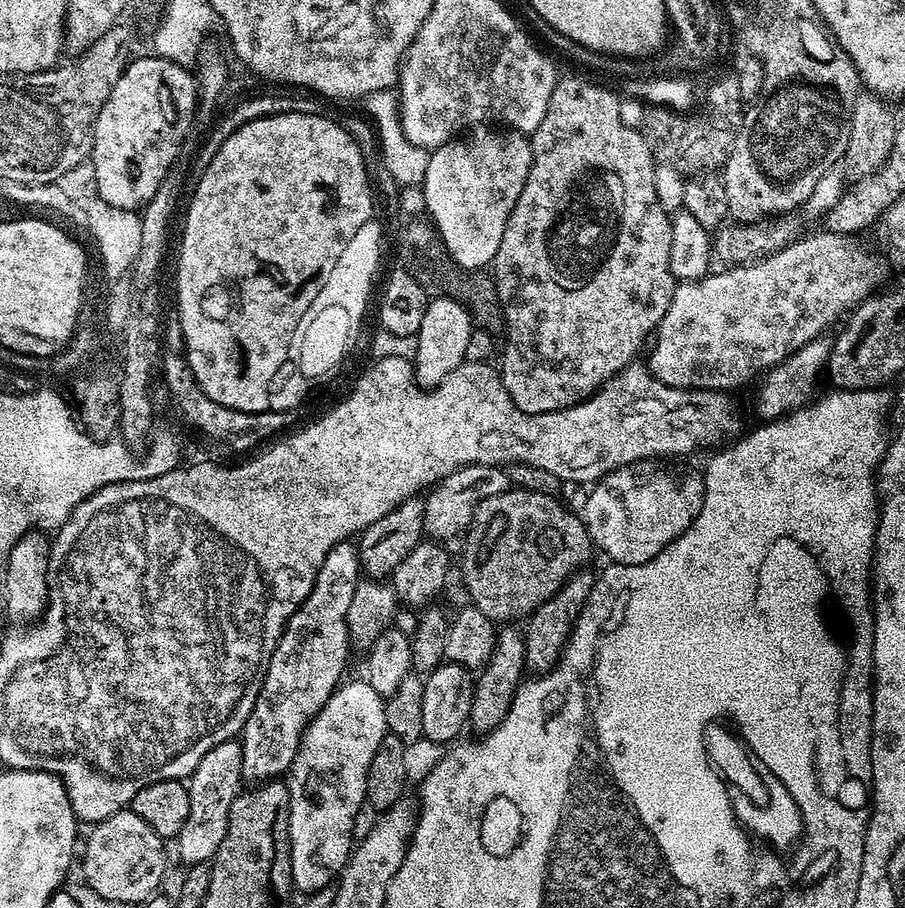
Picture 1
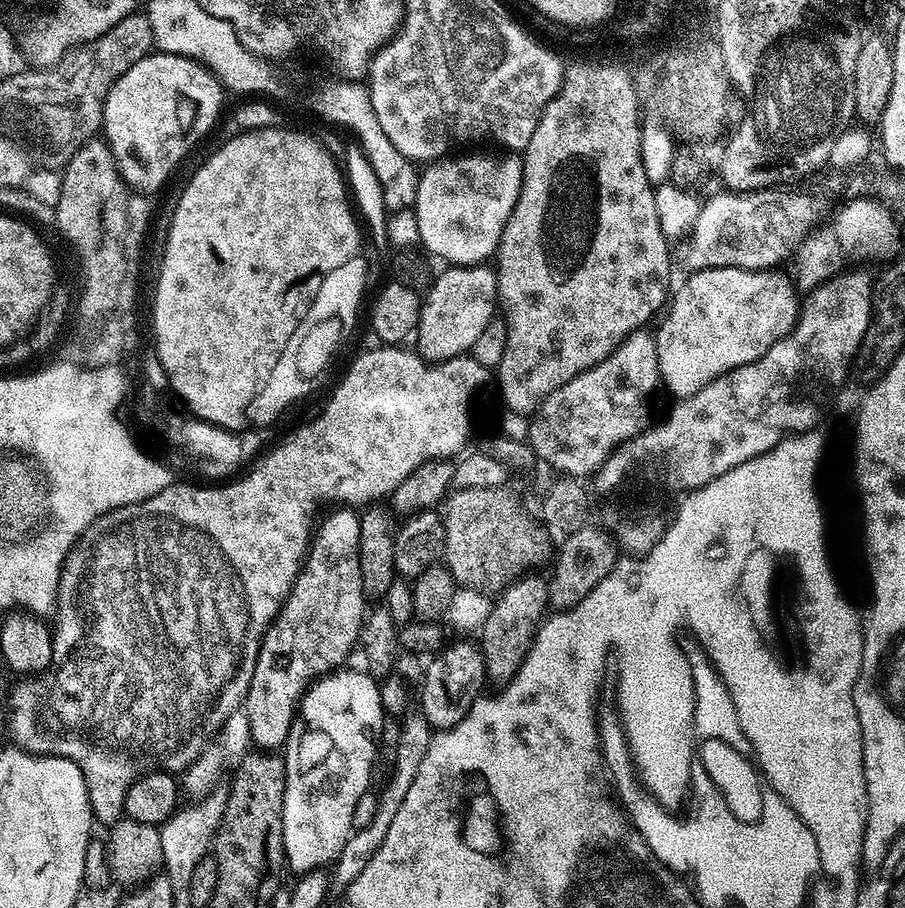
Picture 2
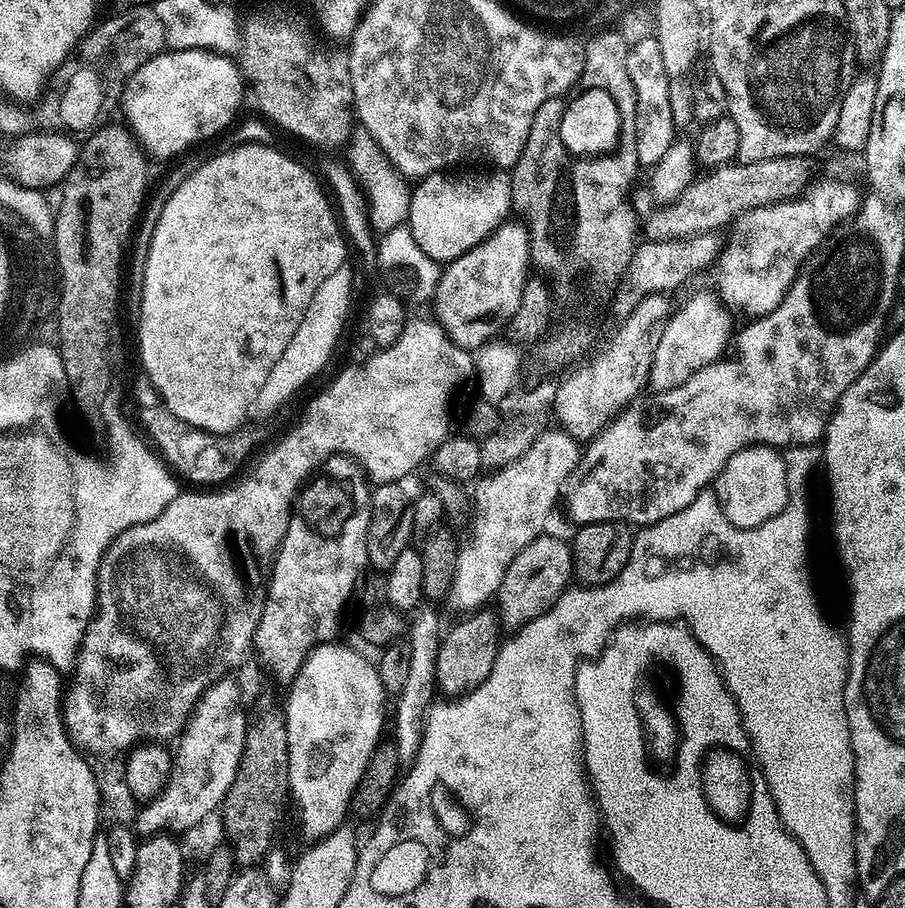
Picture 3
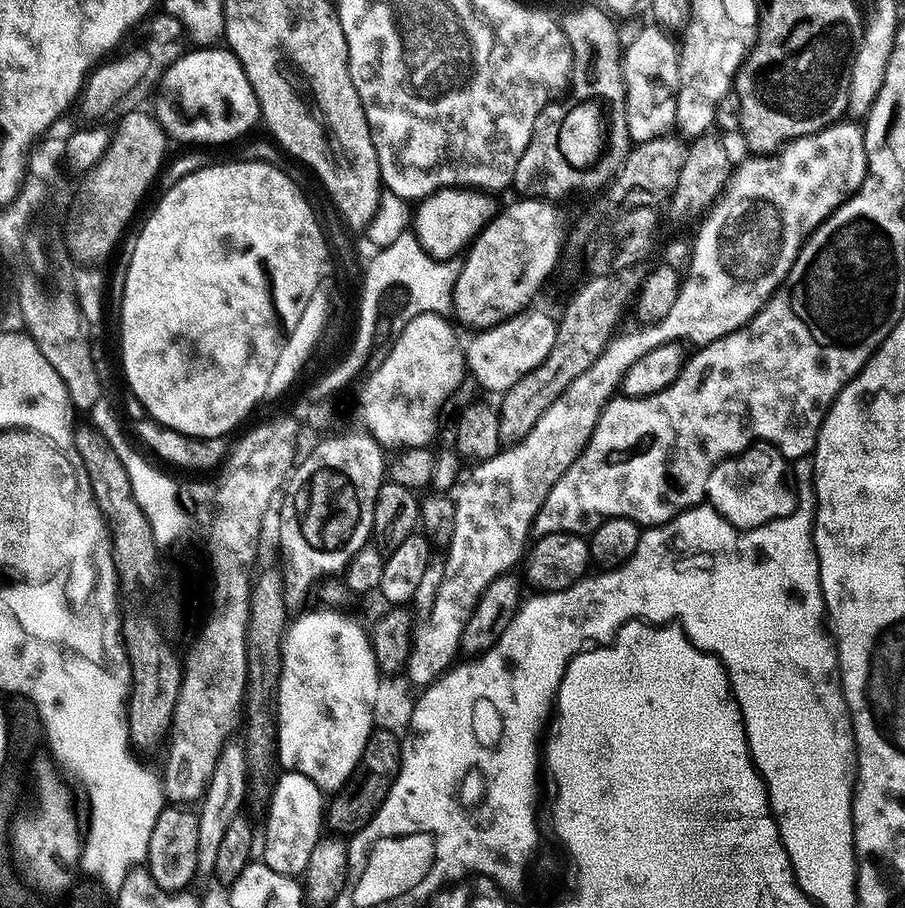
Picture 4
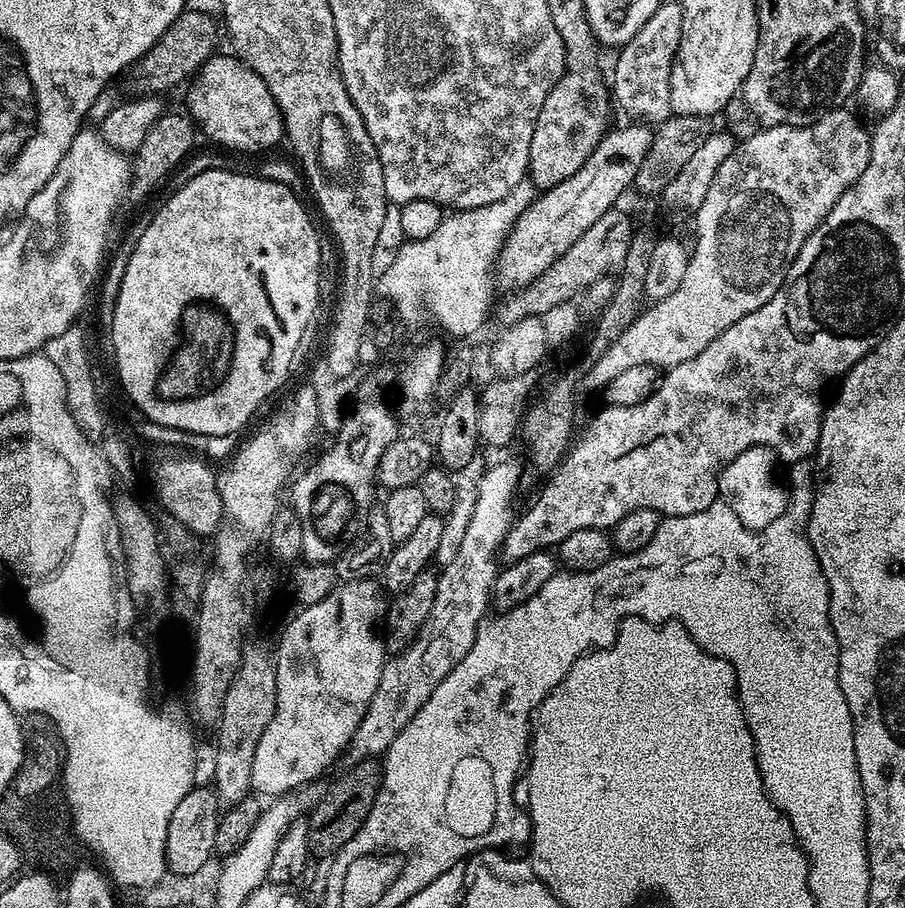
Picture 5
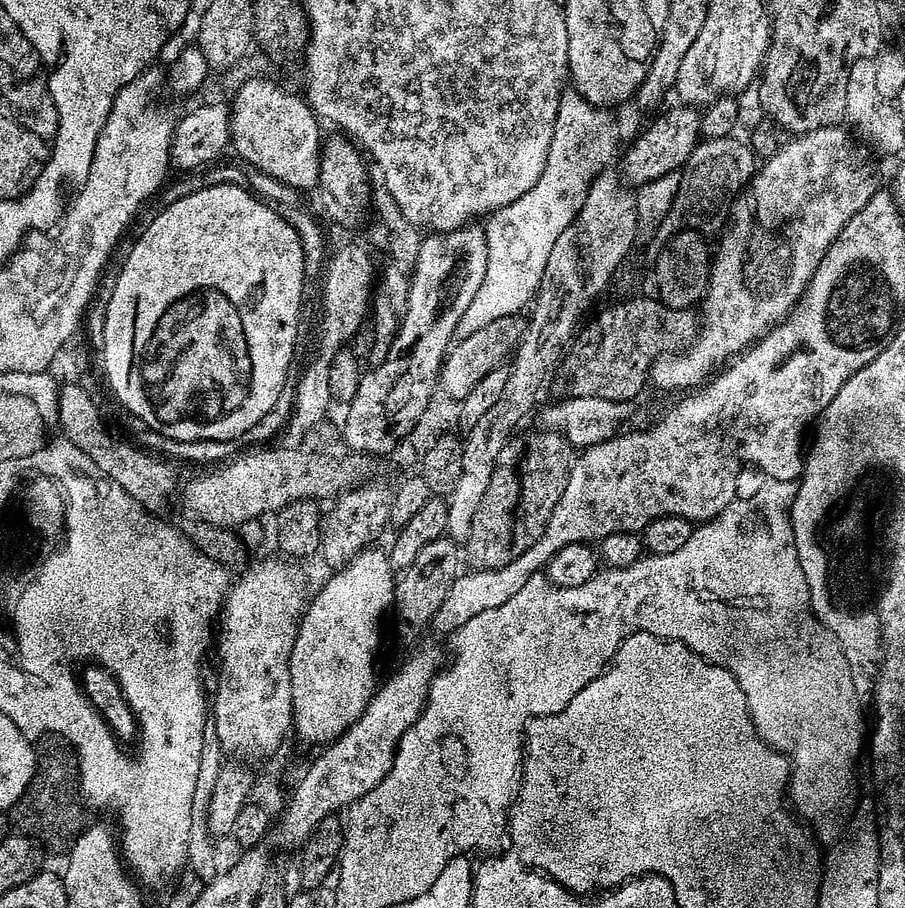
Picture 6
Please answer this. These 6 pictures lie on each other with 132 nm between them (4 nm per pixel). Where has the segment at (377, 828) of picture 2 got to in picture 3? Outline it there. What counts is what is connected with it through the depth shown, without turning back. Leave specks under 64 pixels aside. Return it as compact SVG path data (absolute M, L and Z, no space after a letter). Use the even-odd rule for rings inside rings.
M424 606L413 615L410 627L407 629L406 643L410 650L410 670L406 674L406 686L402 686L399 696L395 697L396 704L396 737L394 743L398 750L398 758L401 765L411 765L416 759L420 743L424 737L424 722L428 718L428 709L434 703L437 695L436 686L436 659L442 639L442 627L440 628L440 616L435 612L435 607Z

